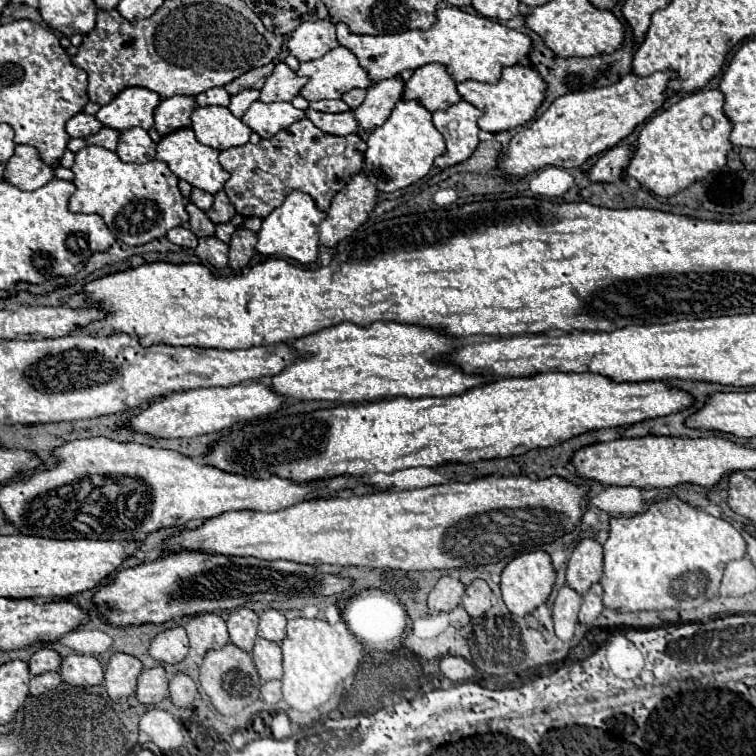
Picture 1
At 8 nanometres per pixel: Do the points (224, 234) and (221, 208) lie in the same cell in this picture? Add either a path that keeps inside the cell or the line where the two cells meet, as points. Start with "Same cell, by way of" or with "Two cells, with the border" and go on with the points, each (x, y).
Two cells, with the border (216, 226), (218, 224), (229, 223), (229, 221), (232, 221), (238, 214)

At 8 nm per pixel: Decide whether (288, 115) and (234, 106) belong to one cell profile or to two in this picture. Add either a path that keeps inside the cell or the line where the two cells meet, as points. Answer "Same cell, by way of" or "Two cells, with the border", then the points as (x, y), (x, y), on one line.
Two cells, with the border (241, 118), (245, 114), (245, 111), (247, 111), (247, 109), (249, 109), (249, 107), (255, 101), (259, 100)

